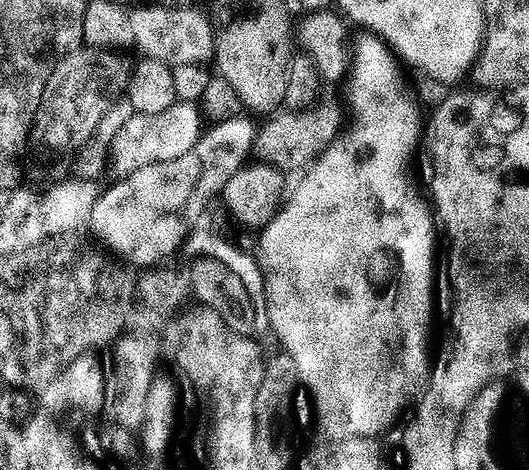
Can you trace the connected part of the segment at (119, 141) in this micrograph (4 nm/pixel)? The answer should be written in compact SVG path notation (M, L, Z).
M176 100L174 105L157 115L132 112L130 116L131 118L116 131L115 138L111 141L111 149L109 148L110 168L115 168L116 174L119 175L126 175L146 165L183 155L185 151L189 151L189 147L197 143L205 128L200 106L188 101Z

